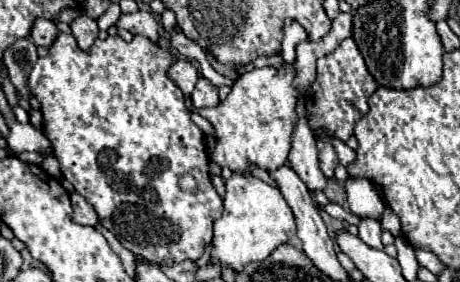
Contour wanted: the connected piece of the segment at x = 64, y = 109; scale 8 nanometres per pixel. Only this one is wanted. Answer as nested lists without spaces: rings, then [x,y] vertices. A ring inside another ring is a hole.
[[[60,33],[56,37],[56,41],[52,43],[52,47],[48,49],[48,55],[46,57],[40,57],[36,61],[36,65],[32,67],[32,73],[30,73],[30,89],[34,91],[36,99],[40,101],[42,105],[42,117],[44,117],[44,135],[50,139],[52,143],[52,151],[60,163],[60,171],[62,171],[62,177],[68,179],[76,193],[80,193],[92,207],[94,211],[98,213],[100,217],[100,223],[112,231],[116,235],[116,239],[128,249],[132,251],[136,257],[142,257],[150,263],[158,263],[158,265],[172,265],[172,263],[182,263],[186,259],[190,261],[196,261],[202,257],[204,253],[204,247],[212,241],[212,223],[214,219],[218,219],[224,211],[222,207],[222,197],[216,193],[214,185],[210,183],[210,173],[208,173],[208,151],[206,151],[206,145],[202,143],[204,139],[204,133],[192,123],[190,119],[190,113],[184,105],[184,93],[170,81],[166,69],[174,63],[174,59],[162,49],[158,47],[156,43],[152,43],[150,39],[146,37],[140,37],[136,35],[130,43],[126,43],[122,37],[108,37],[104,41],[96,39],[96,43],[92,45],[92,49],[86,53],[86,51],[80,51],[78,45],[76,45],[76,39],[72,35],[64,35]],[[184,173],[192,173],[196,179],[198,179],[198,189],[200,193],[186,193],[180,189],[178,185],[178,179],[184,175]]]

